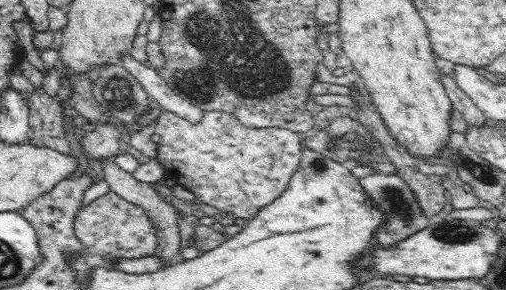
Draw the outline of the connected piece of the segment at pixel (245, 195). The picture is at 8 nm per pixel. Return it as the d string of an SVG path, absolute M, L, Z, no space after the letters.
M162 107L155 117L154 132L158 136L156 160L164 166L166 174L193 192L196 199L216 207L221 213L229 213L235 220L248 218L260 204L270 202L284 188L298 170L301 152L305 149L300 134L289 128L246 126L235 114L221 108L198 108L198 116L188 119Z

